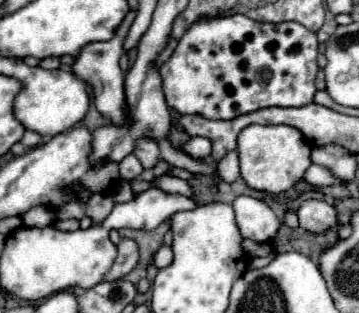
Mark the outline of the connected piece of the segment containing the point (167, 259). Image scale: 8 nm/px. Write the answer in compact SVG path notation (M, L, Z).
M162 245L162 247L158 249L158 253L154 255L154 265L156 265L158 269L162 269L162 267L168 267L168 265L172 263L172 259L174 259L172 249L166 247L166 245Z

